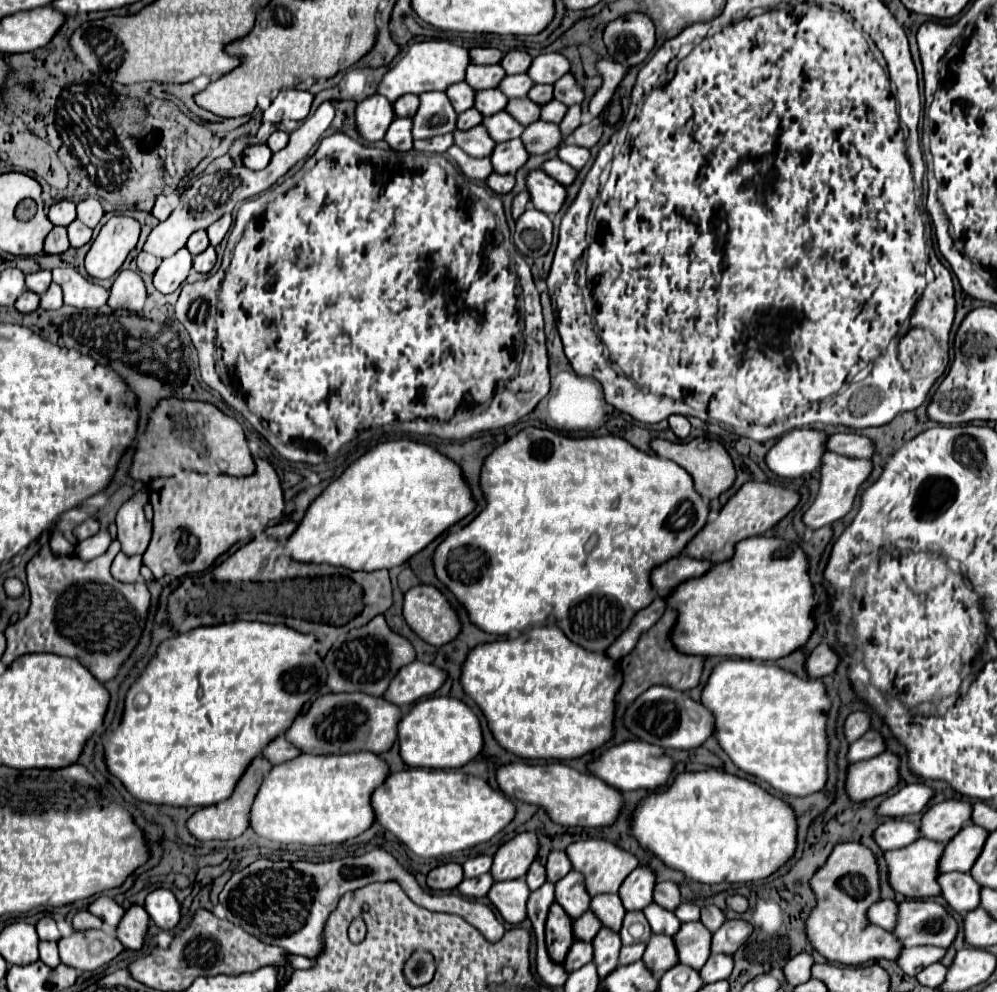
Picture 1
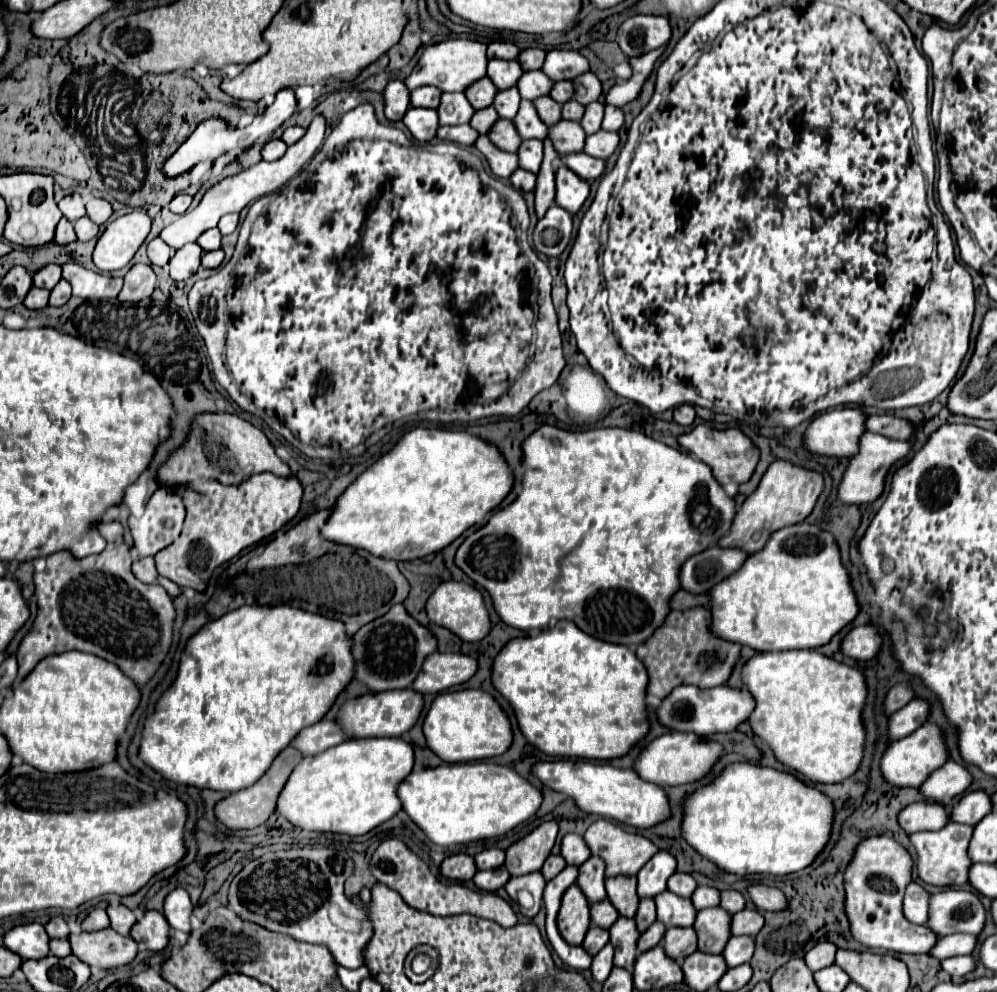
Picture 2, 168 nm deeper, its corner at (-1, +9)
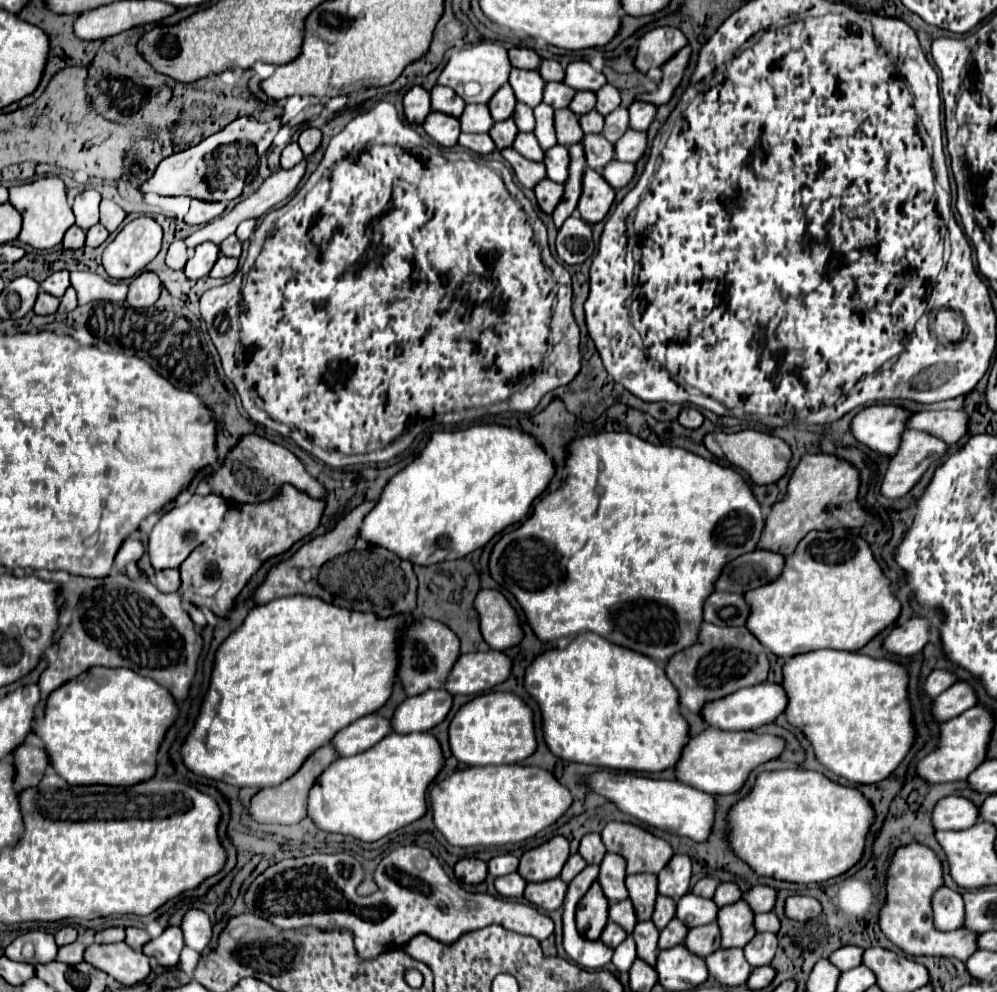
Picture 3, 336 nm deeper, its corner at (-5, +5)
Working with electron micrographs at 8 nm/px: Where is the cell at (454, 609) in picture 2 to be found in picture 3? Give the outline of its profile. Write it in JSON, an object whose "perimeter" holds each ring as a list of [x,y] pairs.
{"perimeter":[[[482,589],[476,597],[476,609],[480,613],[482,635],[492,649],[504,651],[524,639],[518,613],[500,591]]]}

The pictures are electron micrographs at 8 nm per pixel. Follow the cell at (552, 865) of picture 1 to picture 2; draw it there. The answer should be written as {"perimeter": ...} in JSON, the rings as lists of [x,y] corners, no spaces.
{"perimeter":[[[566,835],[562,839],[562,845],[560,845],[560,855],[564,857],[566,865],[582,865],[590,853],[588,853],[588,847],[584,845],[584,839],[580,835]]]}

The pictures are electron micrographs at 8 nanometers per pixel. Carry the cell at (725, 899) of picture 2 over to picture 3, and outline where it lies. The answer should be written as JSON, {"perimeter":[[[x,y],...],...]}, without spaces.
{"perimeter":[[[758,885],[744,895],[744,901],[748,901],[752,905],[754,913],[768,913],[776,905],[776,895],[778,895],[778,891],[774,887]]]}

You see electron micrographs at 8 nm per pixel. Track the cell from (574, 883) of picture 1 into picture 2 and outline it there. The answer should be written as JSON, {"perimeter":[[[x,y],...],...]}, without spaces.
{"perimeter":[[[590,857],[584,861],[584,865],[578,867],[578,879],[576,885],[588,899],[588,903],[596,903],[606,899],[606,889],[604,889],[604,861],[600,857]]]}

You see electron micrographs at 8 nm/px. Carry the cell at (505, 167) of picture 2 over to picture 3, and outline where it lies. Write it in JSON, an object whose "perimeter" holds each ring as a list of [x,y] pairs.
{"perimeter":[[[504,149],[500,151],[506,161],[512,165],[518,181],[528,187],[528,189],[534,189],[542,179],[546,179],[546,167],[544,163],[536,163],[536,161],[530,161],[526,157],[522,157],[518,151],[514,149]]]}

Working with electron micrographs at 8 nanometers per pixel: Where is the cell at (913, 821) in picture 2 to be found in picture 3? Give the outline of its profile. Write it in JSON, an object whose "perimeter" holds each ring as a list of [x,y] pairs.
{"perimeter":[[[946,797],[944,801],[940,801],[940,805],[936,805],[934,813],[932,813],[932,821],[936,831],[960,831],[960,829],[968,829],[972,825],[978,823],[978,815],[980,809],[966,797]]]}

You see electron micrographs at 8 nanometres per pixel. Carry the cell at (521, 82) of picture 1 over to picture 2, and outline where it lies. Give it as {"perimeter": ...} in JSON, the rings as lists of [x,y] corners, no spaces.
{"perimeter":[[[524,71],[518,81],[518,91],[522,99],[536,99],[542,95],[548,95],[548,89],[552,89],[552,79],[546,77],[542,71]]]}

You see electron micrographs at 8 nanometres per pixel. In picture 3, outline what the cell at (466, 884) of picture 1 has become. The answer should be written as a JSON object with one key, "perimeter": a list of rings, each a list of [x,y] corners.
{"perimeter":[[[512,873],[508,877],[498,877],[494,881],[496,885],[496,891],[504,897],[512,897],[512,899],[520,899],[524,895],[524,889],[526,889],[526,881],[518,875],[518,873]]]}

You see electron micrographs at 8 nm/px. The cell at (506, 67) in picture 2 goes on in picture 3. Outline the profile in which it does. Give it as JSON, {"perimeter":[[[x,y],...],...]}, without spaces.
{"perimeter":[[[512,69],[510,85],[512,85],[512,89],[516,93],[516,99],[520,103],[526,103],[532,109],[542,103],[542,93],[544,93],[546,81],[540,77],[538,71]]]}

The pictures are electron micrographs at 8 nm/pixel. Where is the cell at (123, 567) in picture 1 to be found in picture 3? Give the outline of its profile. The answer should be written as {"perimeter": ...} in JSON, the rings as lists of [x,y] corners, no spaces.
{"perimeter":[[[178,569],[158,571],[156,579],[154,579],[154,585],[162,593],[176,593],[180,589],[180,571]]]}

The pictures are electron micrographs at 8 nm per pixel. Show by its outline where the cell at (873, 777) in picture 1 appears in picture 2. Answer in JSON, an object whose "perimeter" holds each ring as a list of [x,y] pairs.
{"perimeter":[[[928,723],[910,733],[908,737],[890,743],[880,759],[880,771],[882,777],[894,787],[918,787],[920,781],[924,781],[924,777],[928,777],[932,769],[938,769],[946,761],[948,761],[948,751],[944,747],[942,733],[936,725]]]}

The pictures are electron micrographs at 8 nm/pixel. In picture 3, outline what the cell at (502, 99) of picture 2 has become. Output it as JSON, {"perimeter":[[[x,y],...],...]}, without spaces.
{"perimeter":[[[518,103],[518,105],[516,105],[514,121],[516,121],[516,125],[518,125],[520,131],[528,131],[528,133],[532,133],[534,127],[536,127],[534,113],[532,113],[532,109],[528,109],[528,105],[524,105],[524,103]]]}

